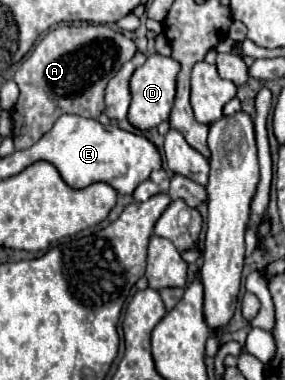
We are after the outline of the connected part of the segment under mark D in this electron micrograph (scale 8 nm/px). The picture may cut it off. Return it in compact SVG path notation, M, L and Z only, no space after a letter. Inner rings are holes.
M149 55L147 61L135 69L131 77L131 107L129 107L129 123L141 131L153 129L159 123L169 119L169 111L175 99L175 79L179 73L179 63L171 57L163 55Z

